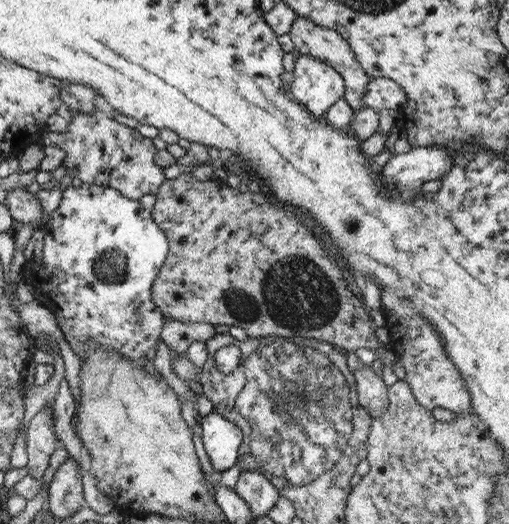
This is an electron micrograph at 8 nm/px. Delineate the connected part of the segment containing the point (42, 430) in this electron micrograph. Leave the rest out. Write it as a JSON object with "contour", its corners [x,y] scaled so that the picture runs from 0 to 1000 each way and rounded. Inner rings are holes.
{"contour":[[[86,781],[71,788],[55,807],[49,885],[53,905],[79,914],[94,889],[94,874],[114,853],[104,830],[102,784]]]}

